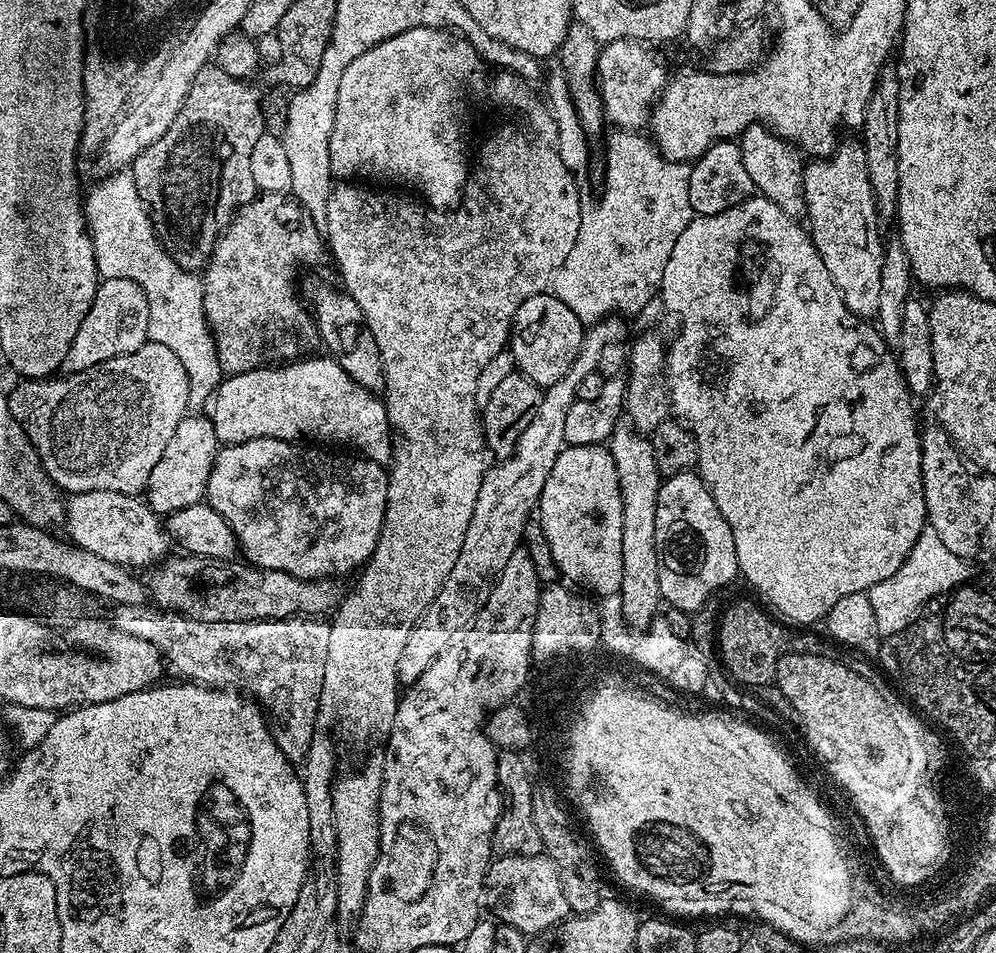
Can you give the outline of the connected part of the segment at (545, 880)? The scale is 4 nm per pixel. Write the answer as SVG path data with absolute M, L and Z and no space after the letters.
M504 854L499 858L491 861L486 877L486 888L490 893L490 900L492 896L497 910L500 911L499 919L503 923L518 929L519 932L531 934L544 932L547 928L555 929L568 919L570 909L566 902L566 890L563 889L560 871L547 854L539 856Z

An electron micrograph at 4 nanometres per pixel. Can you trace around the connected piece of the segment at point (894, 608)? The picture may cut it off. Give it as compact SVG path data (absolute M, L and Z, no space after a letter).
M925 526L902 566L898 566L894 574L890 574L867 591L870 606L874 606L877 633L885 637L904 631L912 613L921 609L921 605L925 605L935 596L959 588L960 585L967 585L970 580L968 568L969 561L963 560L958 554L952 554L942 538L938 538L938 530Z

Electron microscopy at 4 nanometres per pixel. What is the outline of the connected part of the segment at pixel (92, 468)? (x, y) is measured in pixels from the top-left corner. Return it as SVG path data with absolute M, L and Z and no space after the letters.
M145 342L142 347L130 354L115 356L106 362L98 362L81 372L69 372L61 375L61 377L61 380L56 380L57 378L21 379L19 381L21 384L8 396L10 410L16 415L16 419L23 423L24 430L28 433L28 440L32 444L32 449L39 454L48 477L58 489L68 494L89 492L95 488L105 488L111 492L127 490L132 494L143 493L147 489L151 471L157 465L158 460L162 458L162 450L166 450L166 442L170 442L170 438L174 438L174 430L178 430L178 422L184 419L190 408L186 366L182 366L182 362L178 362L178 354L174 354L174 350L170 350L170 346Z

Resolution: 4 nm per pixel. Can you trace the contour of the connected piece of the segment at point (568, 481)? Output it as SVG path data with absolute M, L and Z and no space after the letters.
M595 444L566 446L546 478L538 516L552 560L565 581L589 588L600 598L619 593L622 586L622 494L614 458L607 447Z

